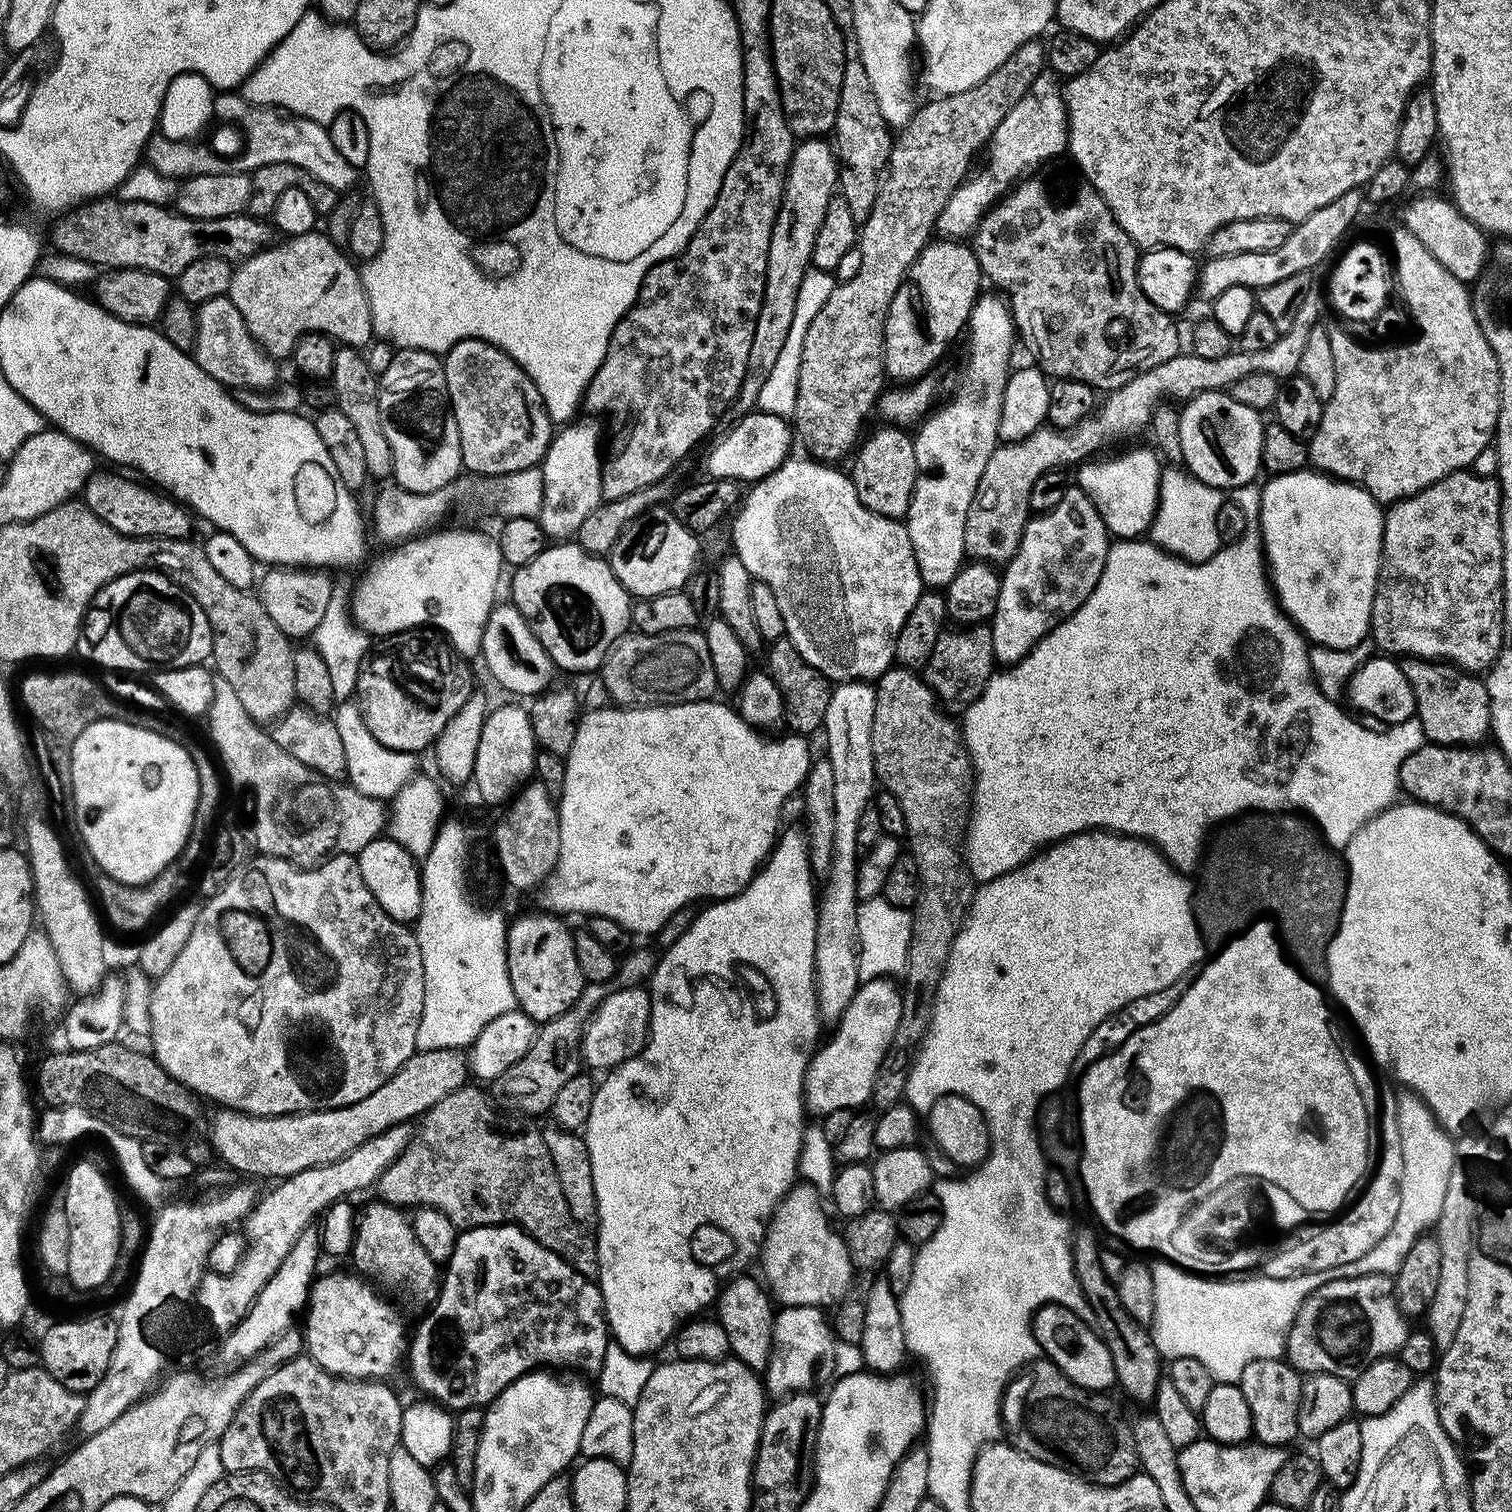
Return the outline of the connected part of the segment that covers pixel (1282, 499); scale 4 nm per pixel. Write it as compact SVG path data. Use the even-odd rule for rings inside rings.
M1308 468L1286 475L1269 477L1266 482L1261 487L1258 527L1261 531L1261 539L1264 542L1270 584L1281 607L1281 611L1287 613L1293 624L1315 645L1332 647L1333 649L1352 649L1356 647L1358 643L1367 639L1371 633L1373 600L1381 568L1381 542L1384 537L1385 511L1383 507L1361 486L1353 484L1351 481L1338 480L1335 477L1330 477Z

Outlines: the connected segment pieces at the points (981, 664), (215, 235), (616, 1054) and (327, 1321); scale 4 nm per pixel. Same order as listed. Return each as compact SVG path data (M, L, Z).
M987 623L960 626L957 632L941 631L939 638L934 642L934 650L930 658L922 666L922 675L936 699L940 701L940 707L949 714L963 714L984 692L988 679L994 675L994 648L992 646L992 630Z
M119 198L89 200L65 211L57 220L60 221L52 228L51 247L60 254L75 256L83 263L101 264L104 270L141 268L169 278L180 276L198 258L217 256L239 262L269 243L269 225L251 214L195 220L164 204Z
M644 986L617 988L609 991L608 996L597 1006L584 1027L584 1039L580 1041L582 1060L592 1068L611 1070L624 1064L632 1056L637 1056L648 1043L648 1027L652 1014L652 998Z
M349 1272L317 1275L306 1305L308 1329L302 1332L307 1355L336 1376L353 1380L388 1378L384 1376L395 1370L406 1352L404 1320L363 1275Z

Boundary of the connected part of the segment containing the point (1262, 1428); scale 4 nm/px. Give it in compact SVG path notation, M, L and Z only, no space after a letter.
M1258 1358L1242 1370L1238 1383L1242 1398L1246 1398L1246 1406L1250 1406L1252 1436L1259 1443L1275 1448L1291 1445L1291 1440L1298 1436L1298 1402L1304 1385L1301 1373L1287 1359Z

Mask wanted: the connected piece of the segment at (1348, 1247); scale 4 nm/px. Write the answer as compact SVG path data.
M1389 1130L1386 1138L1388 1140L1388 1150L1384 1152L1383 1168L1380 1168L1379 1179L1372 1185L1371 1192L1365 1197L1364 1202L1360 1204L1360 1208L1357 1208L1356 1212L1352 1212L1352 1216L1348 1216L1348 1220L1344 1220L1344 1224L1336 1224L1336 1228L1328 1228L1328 1232L1320 1232L1320 1236L1316 1236L1316 1240L1308 1240L1308 1244L1300 1244L1300 1248L1292 1248L1292 1252L1284 1252L1284 1256L1276 1256L1276 1260L1272 1260L1272 1264L1267 1266L1268 1274L1266 1278L1285 1280L1286 1278L1298 1278L1302 1274L1335 1273L1342 1266L1358 1262L1358 1258L1370 1254L1370 1250L1374 1250L1374 1246L1378 1246L1378 1242L1382 1242L1382 1238L1386 1238L1386 1234L1390 1234L1390 1230L1394 1226L1394 1218L1398 1218L1400 1179L1403 1170L1399 1132Z

